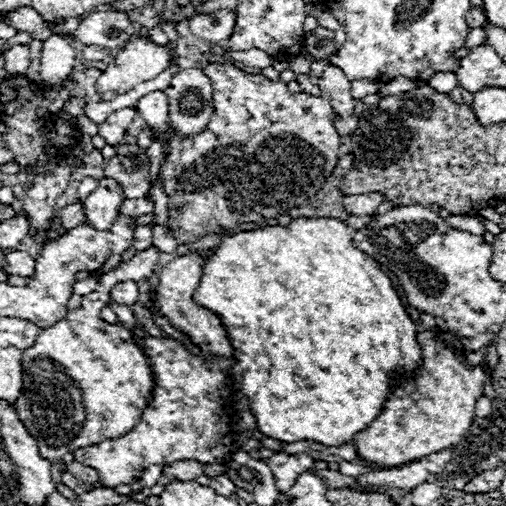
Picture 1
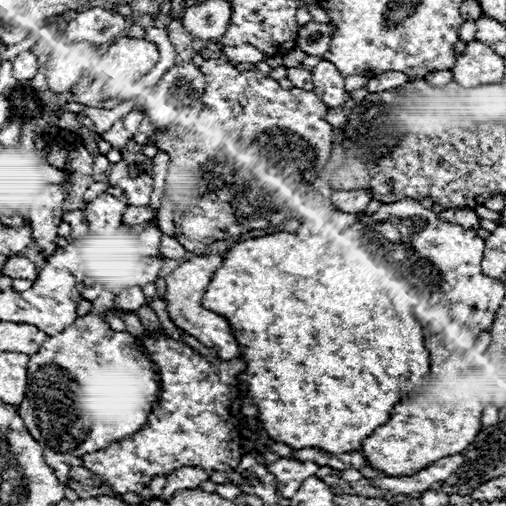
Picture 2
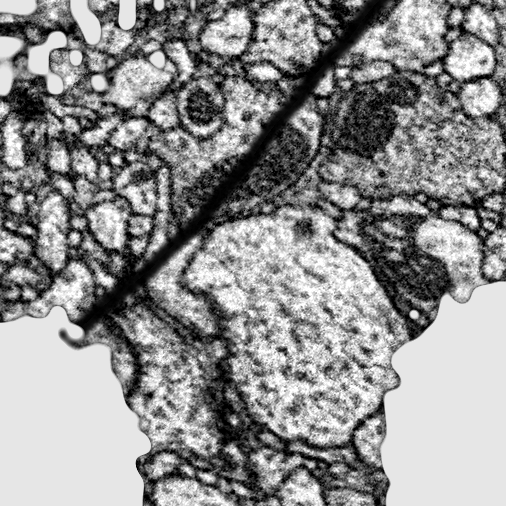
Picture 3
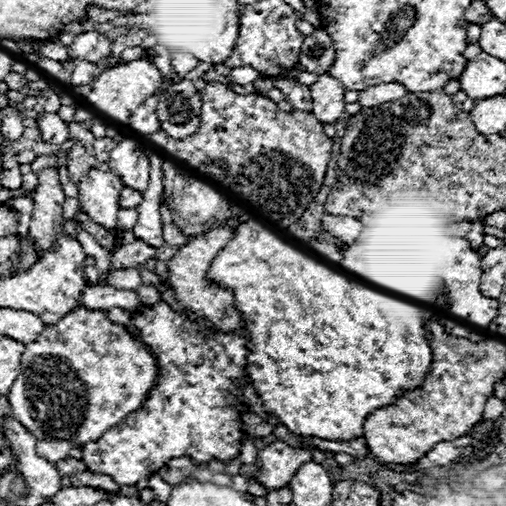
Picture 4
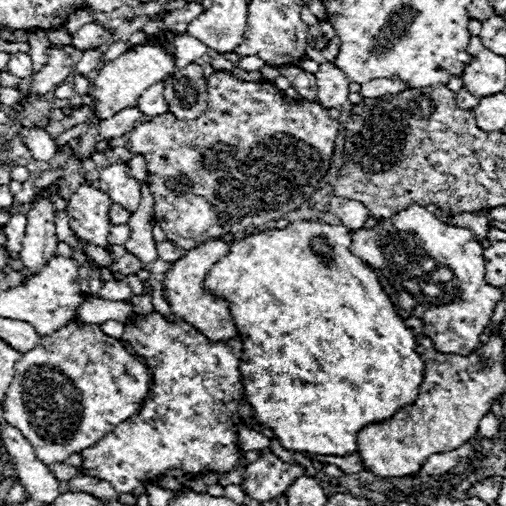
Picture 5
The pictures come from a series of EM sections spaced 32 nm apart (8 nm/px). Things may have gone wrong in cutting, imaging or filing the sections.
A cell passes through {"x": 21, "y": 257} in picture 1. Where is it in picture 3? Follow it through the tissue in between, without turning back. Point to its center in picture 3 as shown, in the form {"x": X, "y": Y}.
{"x": 19, "y": 276}

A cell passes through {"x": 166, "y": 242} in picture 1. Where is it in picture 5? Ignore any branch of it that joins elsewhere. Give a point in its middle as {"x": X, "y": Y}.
{"x": 168, "y": 253}

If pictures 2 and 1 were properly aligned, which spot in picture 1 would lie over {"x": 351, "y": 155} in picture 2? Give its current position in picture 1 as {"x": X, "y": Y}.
{"x": 358, "y": 160}

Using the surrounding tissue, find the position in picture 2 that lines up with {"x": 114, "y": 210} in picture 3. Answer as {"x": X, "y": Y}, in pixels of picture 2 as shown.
{"x": 107, "y": 203}

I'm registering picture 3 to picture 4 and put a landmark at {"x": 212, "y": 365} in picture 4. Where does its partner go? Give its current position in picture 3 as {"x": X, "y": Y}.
{"x": 192, "y": 365}

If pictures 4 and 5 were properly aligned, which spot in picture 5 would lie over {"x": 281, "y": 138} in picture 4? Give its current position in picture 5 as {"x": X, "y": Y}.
{"x": 290, "y": 121}

